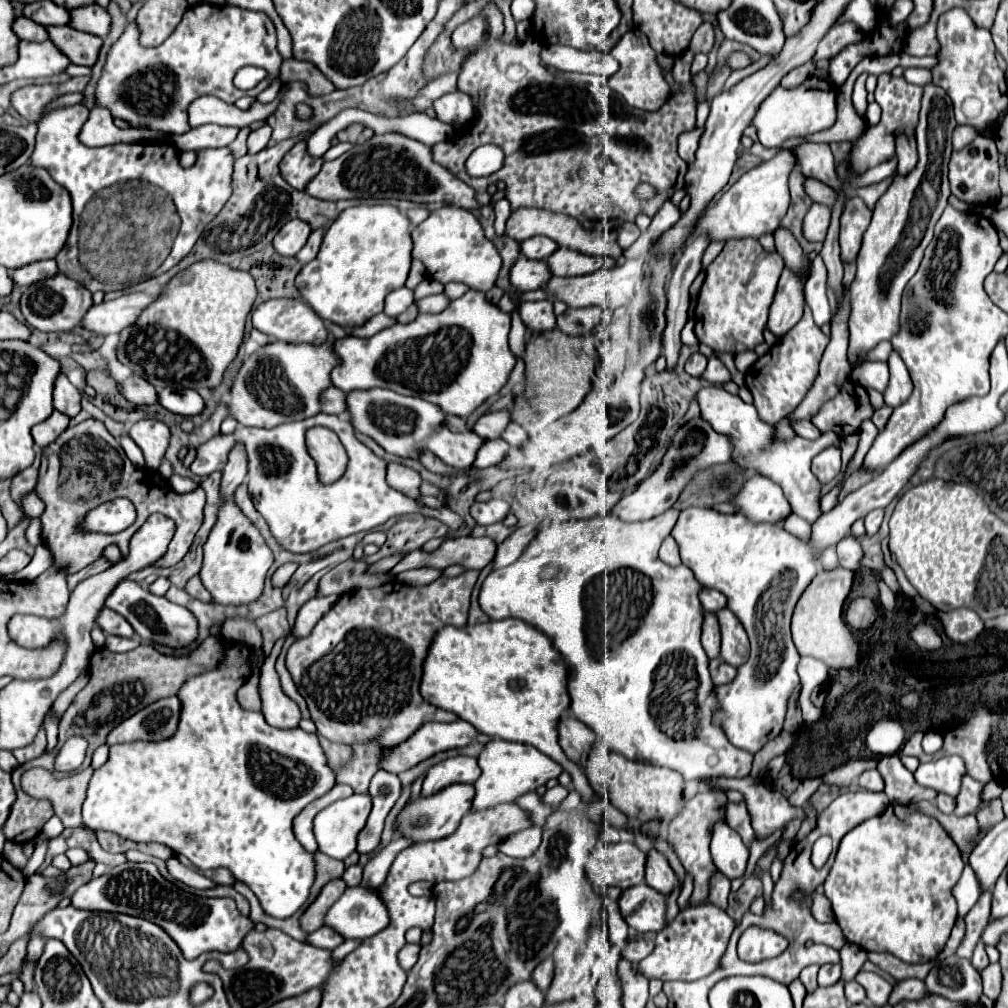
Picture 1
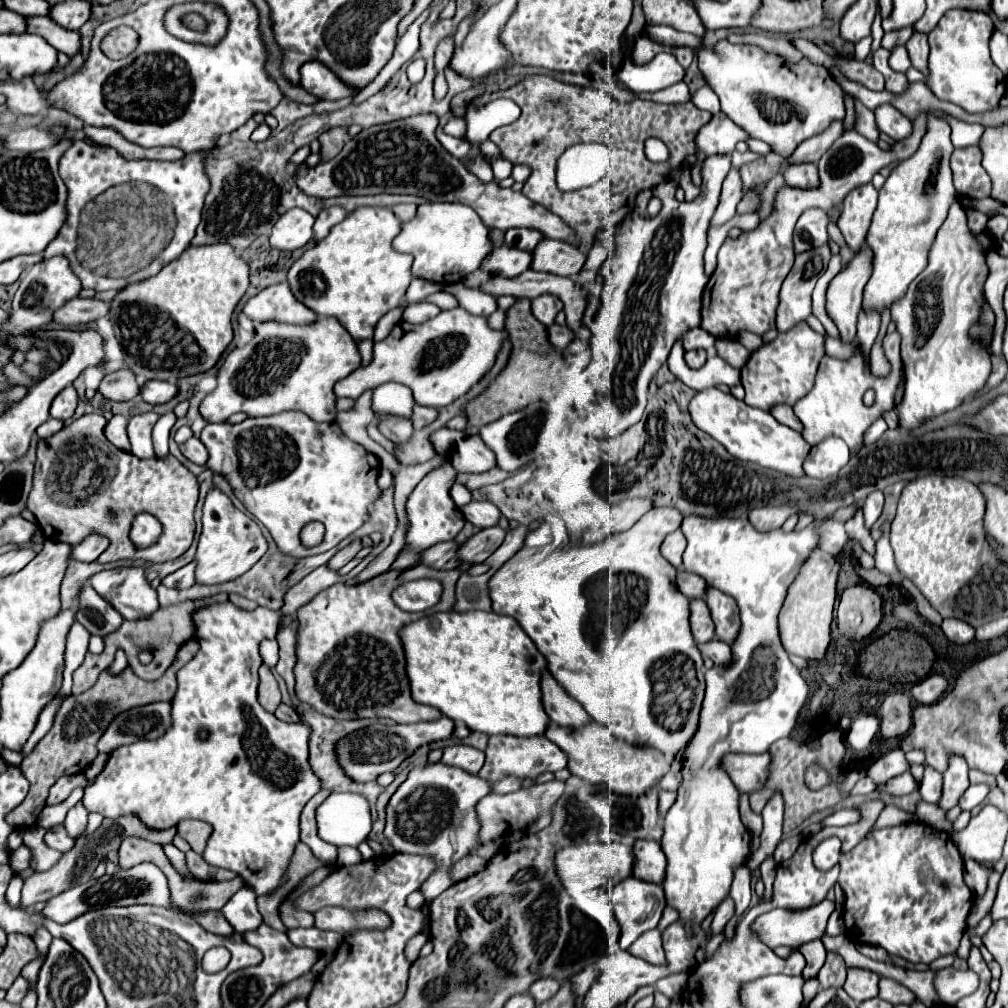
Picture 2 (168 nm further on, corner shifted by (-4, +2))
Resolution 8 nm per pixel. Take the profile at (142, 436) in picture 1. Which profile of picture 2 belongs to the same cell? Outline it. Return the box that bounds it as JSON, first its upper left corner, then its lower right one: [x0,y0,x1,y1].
[127,412,159,458]

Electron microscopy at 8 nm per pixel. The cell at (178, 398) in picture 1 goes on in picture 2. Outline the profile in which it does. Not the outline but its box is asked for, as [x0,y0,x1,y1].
[141,380,177,404]

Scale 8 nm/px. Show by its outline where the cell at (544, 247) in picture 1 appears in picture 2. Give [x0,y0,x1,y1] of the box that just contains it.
[505,228,543,252]

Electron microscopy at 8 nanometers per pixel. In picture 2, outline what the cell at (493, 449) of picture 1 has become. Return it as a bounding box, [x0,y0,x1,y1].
[451,436,495,474]

